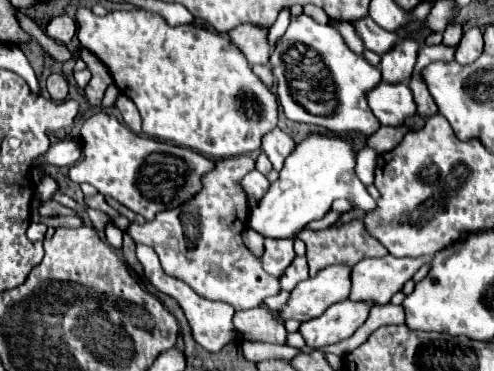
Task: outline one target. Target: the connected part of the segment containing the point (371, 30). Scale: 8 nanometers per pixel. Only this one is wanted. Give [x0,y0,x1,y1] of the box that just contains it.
[352,16,398,54]

